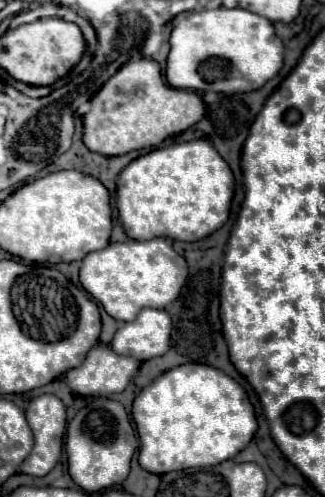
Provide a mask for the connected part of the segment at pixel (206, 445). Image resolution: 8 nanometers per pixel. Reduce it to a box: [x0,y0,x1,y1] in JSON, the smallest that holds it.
[132,363,256,475]

